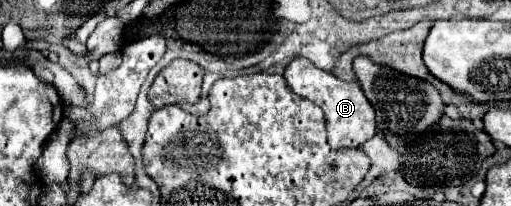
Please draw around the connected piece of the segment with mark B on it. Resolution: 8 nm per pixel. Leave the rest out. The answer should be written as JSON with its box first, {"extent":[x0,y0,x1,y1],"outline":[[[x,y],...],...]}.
{"extent":[285,58,375,148],"outline":[[[293,58],[291,64],[285,70],[285,80],[289,84],[289,88],[319,104],[321,110],[325,112],[325,120],[327,120],[327,132],[329,132],[329,144],[333,148],[345,148],[345,146],[361,146],[365,144],[369,138],[375,136],[375,110],[369,104],[369,100],[365,98],[359,82],[345,82],[339,80],[337,76],[333,76],[327,70],[317,68],[313,62],[309,62],[307,58]]]}

